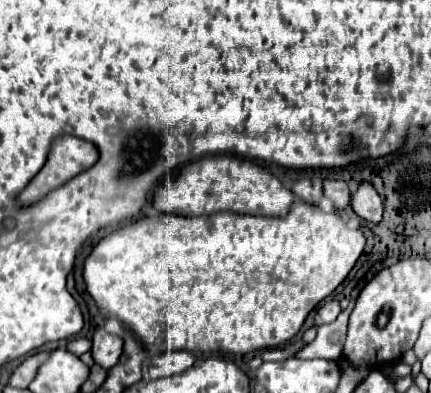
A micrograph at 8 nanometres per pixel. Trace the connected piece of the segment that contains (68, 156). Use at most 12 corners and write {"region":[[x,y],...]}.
{"region":[[62,135],[20,193],[30,205],[94,165],[94,145]]}

